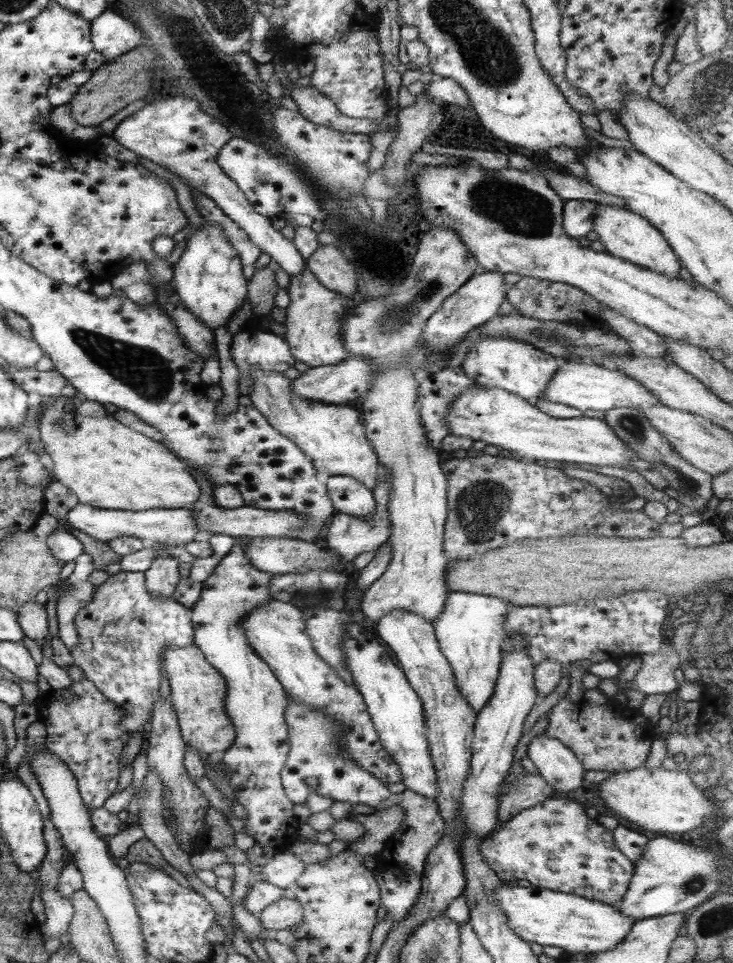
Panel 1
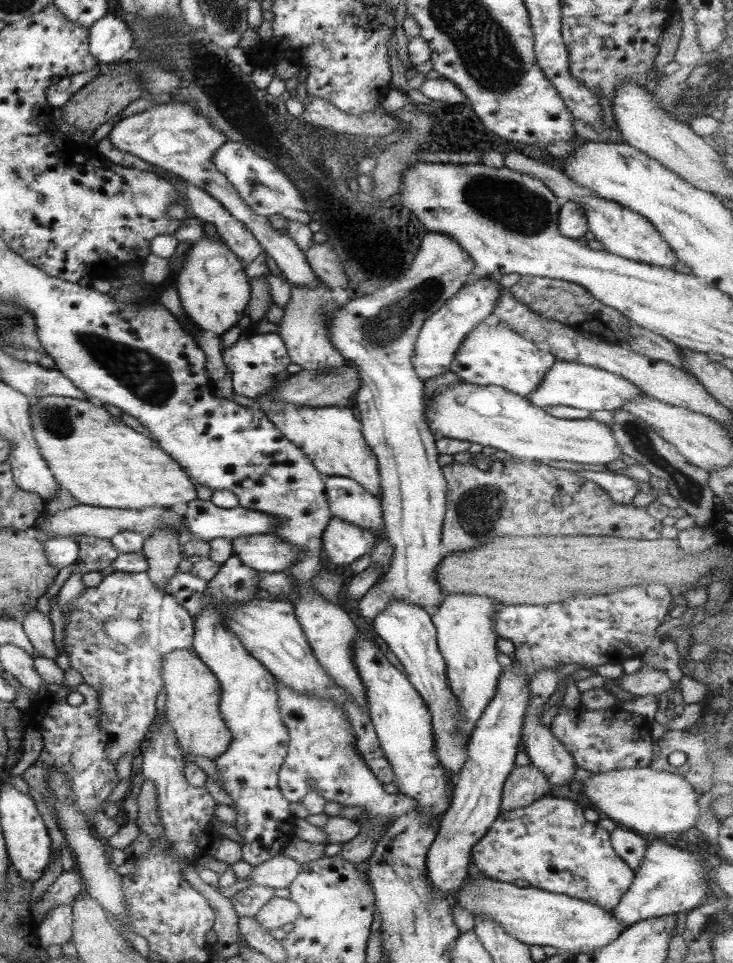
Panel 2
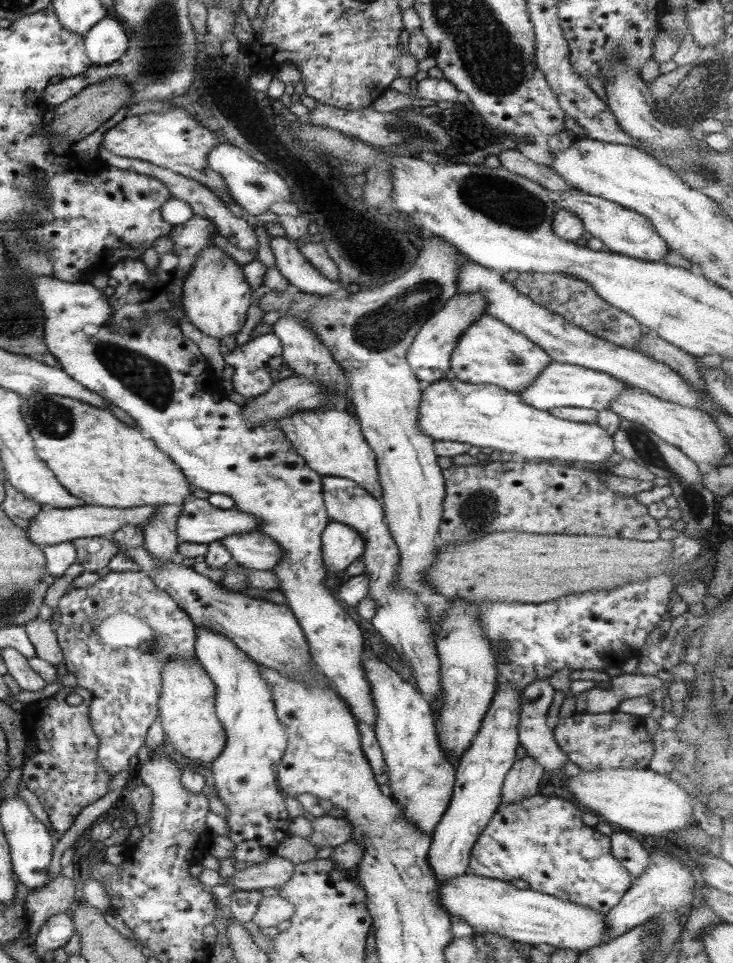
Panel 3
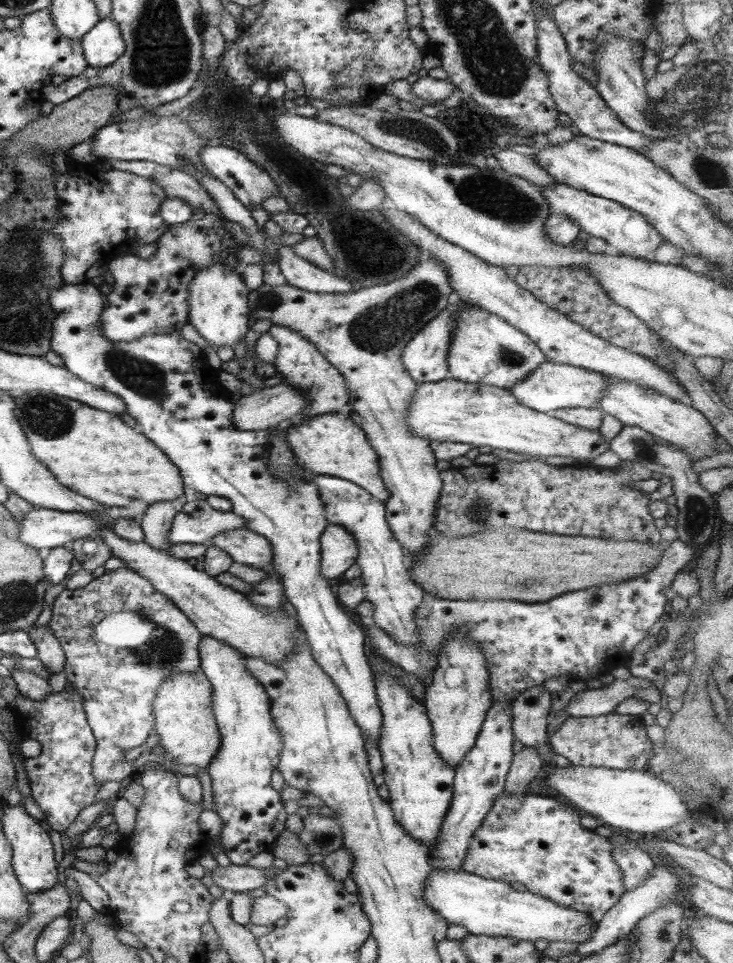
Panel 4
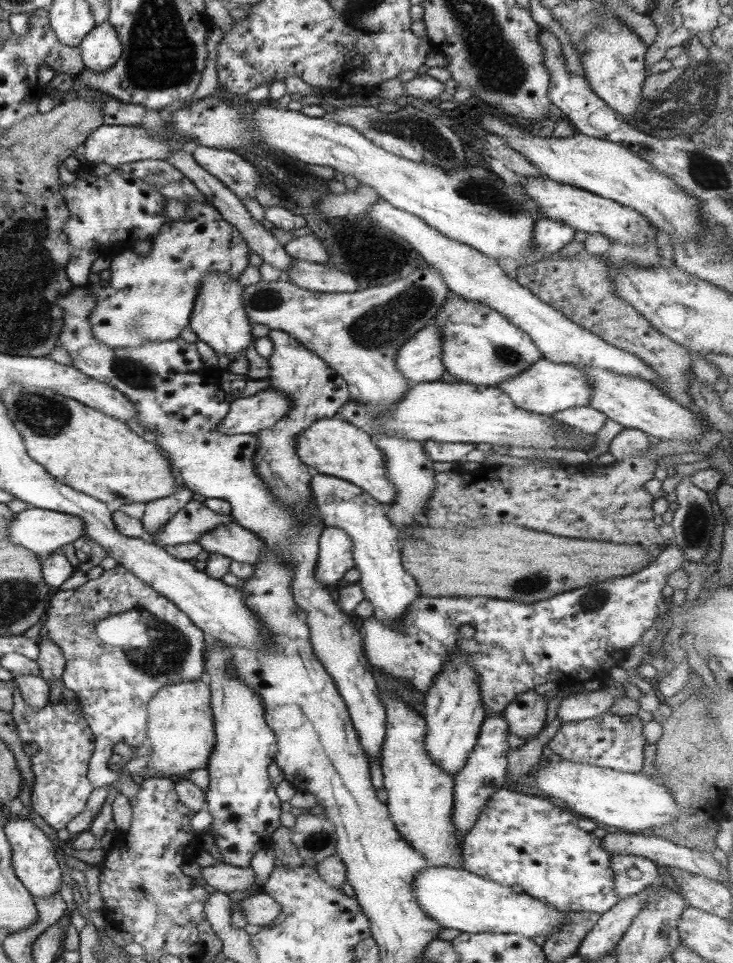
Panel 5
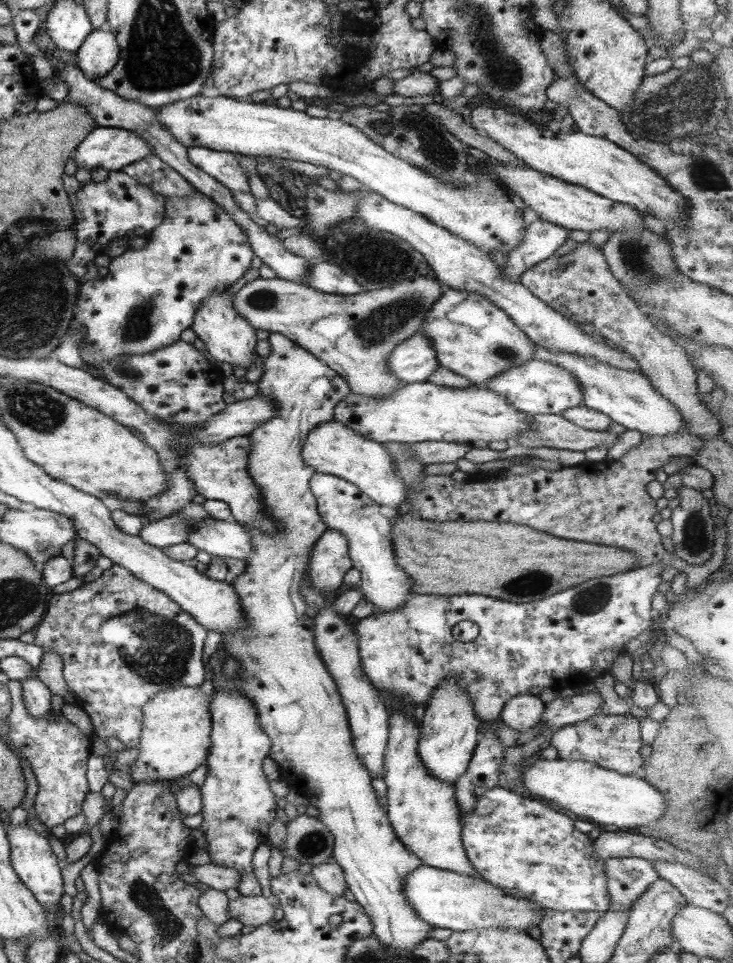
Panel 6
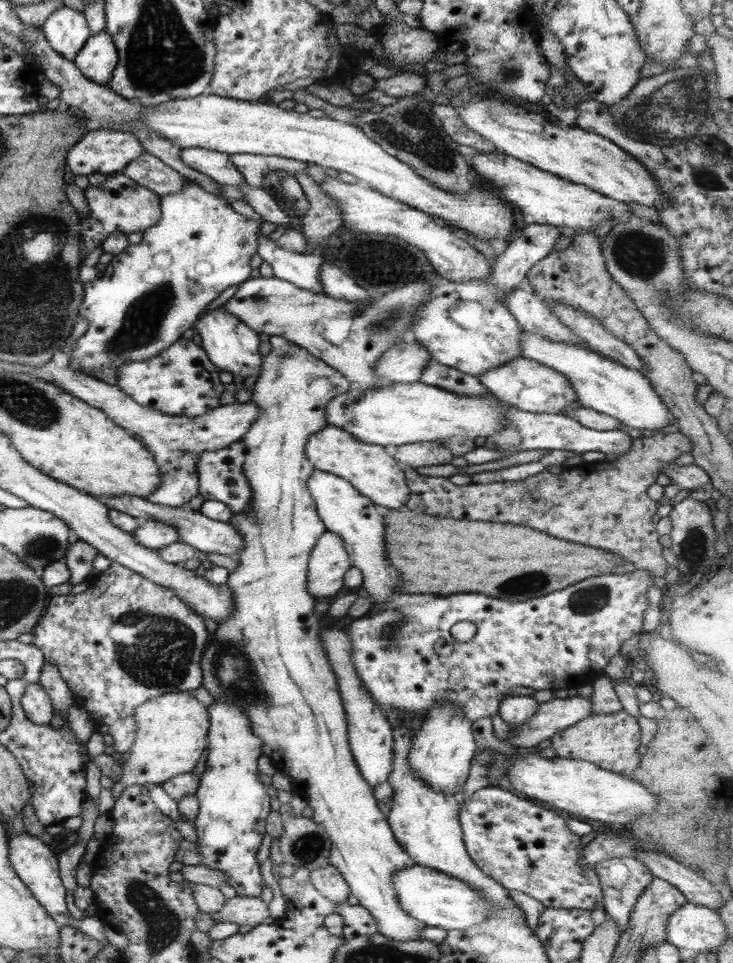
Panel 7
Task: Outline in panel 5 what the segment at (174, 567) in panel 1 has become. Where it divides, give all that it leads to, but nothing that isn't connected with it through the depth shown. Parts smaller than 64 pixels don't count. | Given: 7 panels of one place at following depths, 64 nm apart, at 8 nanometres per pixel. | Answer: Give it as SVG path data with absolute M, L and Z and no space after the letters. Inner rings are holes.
M179 478L179 482L179 488L169 498L152 500L145 504L141 522L144 530L146 530L146 537L150 537L145 538L146 540L151 542L151 534L167 524L172 516L183 510L186 504L193 500L193 492L182 483L182 479Z

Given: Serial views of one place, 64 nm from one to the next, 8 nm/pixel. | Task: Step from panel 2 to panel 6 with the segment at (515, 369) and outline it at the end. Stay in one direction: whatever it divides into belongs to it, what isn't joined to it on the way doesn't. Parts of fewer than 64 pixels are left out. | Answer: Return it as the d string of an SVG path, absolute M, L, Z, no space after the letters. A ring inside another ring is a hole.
M441 282L441 294L432 304L420 332L432 340L438 364L460 373L478 386L516 365L536 358L534 343L506 312L476 292L449 288Z

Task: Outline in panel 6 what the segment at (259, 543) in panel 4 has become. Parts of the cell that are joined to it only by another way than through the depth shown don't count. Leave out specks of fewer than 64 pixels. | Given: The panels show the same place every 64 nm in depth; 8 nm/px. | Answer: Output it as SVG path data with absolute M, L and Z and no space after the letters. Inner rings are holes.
M206 518L191 522L187 543L220 558L236 558L247 563L253 547L248 532L233 520Z

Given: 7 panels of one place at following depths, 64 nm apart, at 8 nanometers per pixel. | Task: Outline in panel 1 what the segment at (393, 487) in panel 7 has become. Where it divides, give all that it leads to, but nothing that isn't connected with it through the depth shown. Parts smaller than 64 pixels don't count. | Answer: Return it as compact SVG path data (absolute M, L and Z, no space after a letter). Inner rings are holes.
M252 372L250 397L252 404L280 434L287 436L304 455L312 459L314 468L330 476L351 476L374 491L381 466L375 448L370 444L360 422L360 412L349 405L324 404L304 400L292 394L292 380L284 372Z

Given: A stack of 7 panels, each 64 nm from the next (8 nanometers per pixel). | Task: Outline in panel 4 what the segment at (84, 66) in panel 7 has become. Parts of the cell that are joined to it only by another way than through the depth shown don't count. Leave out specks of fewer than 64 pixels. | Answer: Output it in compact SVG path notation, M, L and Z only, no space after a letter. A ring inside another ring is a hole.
M111 19L100 20L79 42L86 63L98 68L116 63L126 47L120 28Z

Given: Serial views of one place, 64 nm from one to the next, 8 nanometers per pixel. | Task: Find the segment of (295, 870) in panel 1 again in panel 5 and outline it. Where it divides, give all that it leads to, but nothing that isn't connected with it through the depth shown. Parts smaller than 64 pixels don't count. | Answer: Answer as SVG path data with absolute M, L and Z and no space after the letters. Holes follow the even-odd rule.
M217 862L209 867L202 867L202 878L223 893L248 890L254 883L258 884L256 874L251 867L238 868L230 864Z

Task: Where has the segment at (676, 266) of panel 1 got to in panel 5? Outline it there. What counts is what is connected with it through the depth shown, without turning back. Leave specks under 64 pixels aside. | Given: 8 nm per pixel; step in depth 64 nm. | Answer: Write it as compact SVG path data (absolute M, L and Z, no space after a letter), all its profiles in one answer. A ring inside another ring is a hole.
M530 175L522 180L526 182L524 188L526 188L528 196L540 206L540 212L543 213L544 218L564 222L574 230L582 230L588 234L600 232L600 234L607 236L611 242L644 243L646 239L656 238L654 226L644 215L617 203L615 200L605 199L603 196L592 194L583 188L556 182L546 175Z

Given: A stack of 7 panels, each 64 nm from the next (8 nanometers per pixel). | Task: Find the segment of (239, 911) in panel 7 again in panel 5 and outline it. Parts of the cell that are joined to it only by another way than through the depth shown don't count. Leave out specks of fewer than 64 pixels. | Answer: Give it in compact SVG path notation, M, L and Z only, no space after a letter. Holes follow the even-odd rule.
M264 892L248 896L246 899L242 898L240 910L242 914L246 914L248 924L265 928L270 922L276 922L278 915L284 914L282 906L276 902L276 899Z

